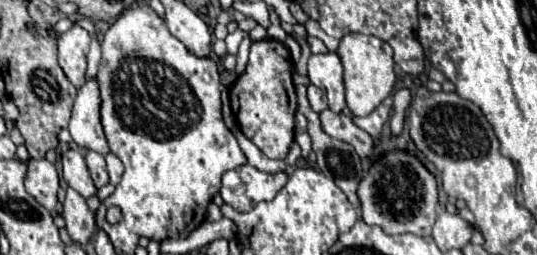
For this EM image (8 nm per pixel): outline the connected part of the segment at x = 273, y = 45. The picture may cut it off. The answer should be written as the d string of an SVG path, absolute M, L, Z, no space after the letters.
M257 41L251 45L249 53L249 63L243 75L237 77L235 85L229 89L229 99L231 99L231 111L239 121L241 131L271 159L285 159L287 151L295 139L295 111L297 111L297 95L291 79L291 55L287 47L279 41Z

